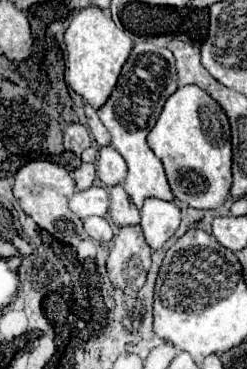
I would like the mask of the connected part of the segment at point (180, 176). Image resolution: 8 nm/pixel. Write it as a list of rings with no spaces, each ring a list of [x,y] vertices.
[[[186,85],[172,93],[148,135],[148,145],[164,163],[174,197],[194,209],[216,209],[226,203],[230,173],[230,125],[222,107],[200,87]]]

